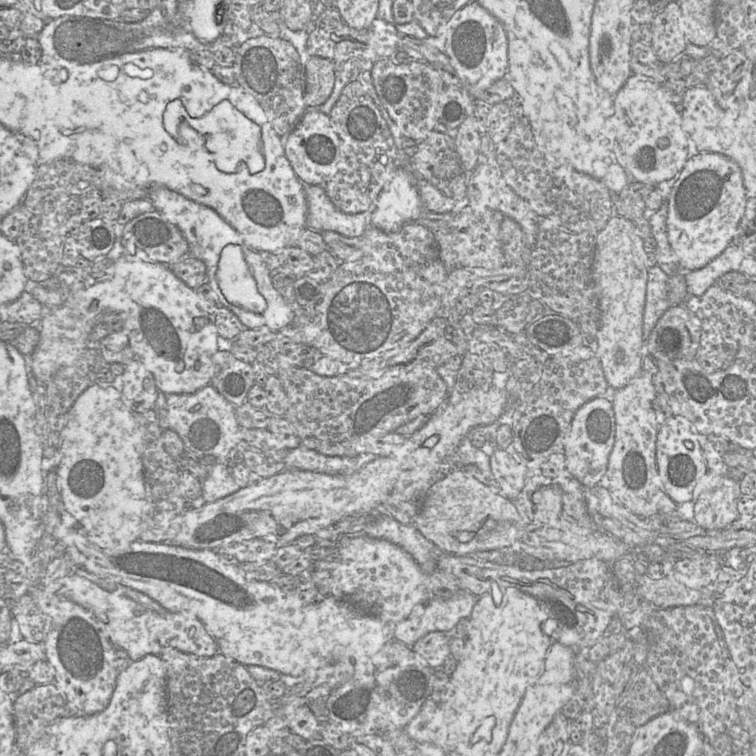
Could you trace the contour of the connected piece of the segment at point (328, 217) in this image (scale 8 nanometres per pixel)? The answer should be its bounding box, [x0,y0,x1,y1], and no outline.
[303,183,369,237]

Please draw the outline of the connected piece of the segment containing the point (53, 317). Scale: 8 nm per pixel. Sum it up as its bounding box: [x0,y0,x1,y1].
[28,255,218,395]

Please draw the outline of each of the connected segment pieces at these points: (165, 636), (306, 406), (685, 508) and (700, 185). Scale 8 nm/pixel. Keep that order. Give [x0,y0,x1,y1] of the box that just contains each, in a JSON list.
[[157,612,218,657],[277,354,450,457],[605,370,694,522],[667,152,747,271]]

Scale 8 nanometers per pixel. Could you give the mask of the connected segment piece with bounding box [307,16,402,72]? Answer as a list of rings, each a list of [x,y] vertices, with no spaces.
[[[321,16],[318,18],[318,27],[309,34],[307,51],[309,56],[319,56],[330,60],[355,60],[361,72],[371,71],[373,65],[383,58],[390,58],[399,46],[401,34],[394,24],[376,18],[371,26],[365,30],[356,30],[345,22],[338,22],[337,26],[320,26]]]

